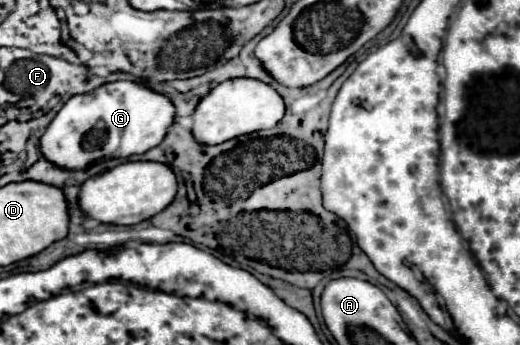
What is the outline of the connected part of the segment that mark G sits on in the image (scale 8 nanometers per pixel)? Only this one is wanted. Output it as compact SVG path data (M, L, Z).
M110 82L100 86L98 90L76 94L62 106L62 110L56 114L56 118L50 122L44 136L40 138L42 154L48 162L54 162L68 170L88 168L100 158L128 158L134 154L144 154L146 150L158 146L164 140L166 132L174 122L174 116L174 104L164 94L158 94L156 90L150 90L136 82Z

